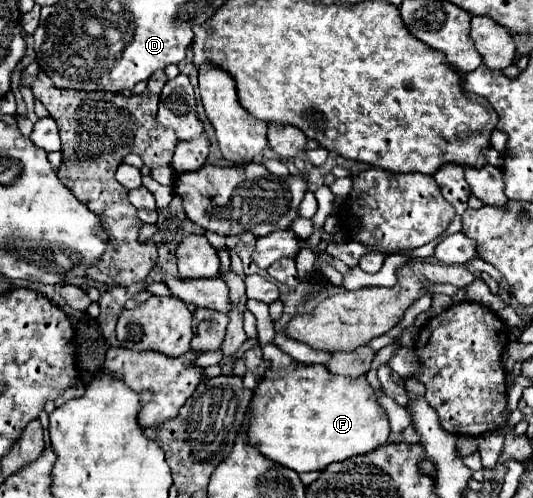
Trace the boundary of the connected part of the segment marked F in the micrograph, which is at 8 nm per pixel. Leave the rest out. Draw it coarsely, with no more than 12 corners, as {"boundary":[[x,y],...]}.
{"boundary":[[274,345],[246,411],[250,447],[296,473],[386,443],[364,375],[334,375]]}

